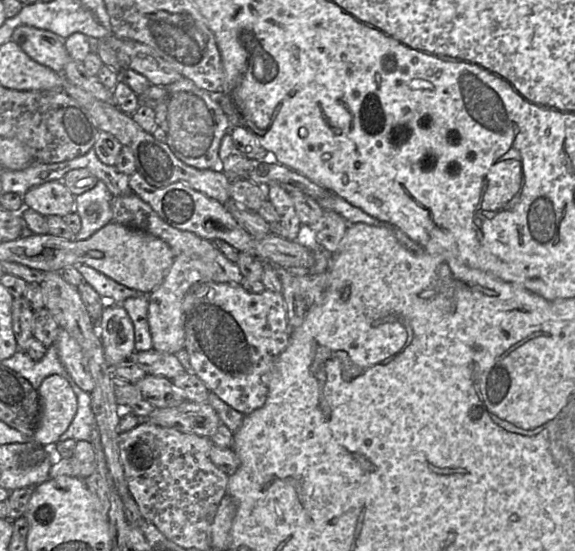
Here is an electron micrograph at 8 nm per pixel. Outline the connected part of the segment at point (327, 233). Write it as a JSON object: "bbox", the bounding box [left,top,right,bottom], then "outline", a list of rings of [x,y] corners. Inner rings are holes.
{"bbox":[309,210,348,254],"outline":[[[325,210],[320,220],[309,227],[316,233],[318,242],[334,254],[346,233],[348,222],[340,214]]]}

